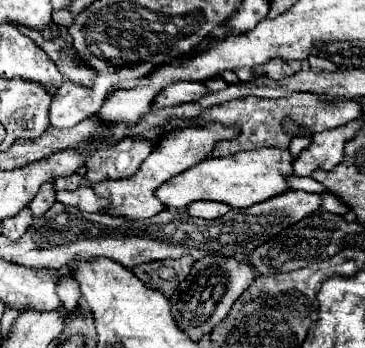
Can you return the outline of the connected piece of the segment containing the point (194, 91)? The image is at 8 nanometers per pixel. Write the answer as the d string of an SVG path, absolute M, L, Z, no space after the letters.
M181 82L167 86L153 102L153 108L165 108L165 106L177 106L193 100L201 100L201 96L209 94L209 88L205 82Z

